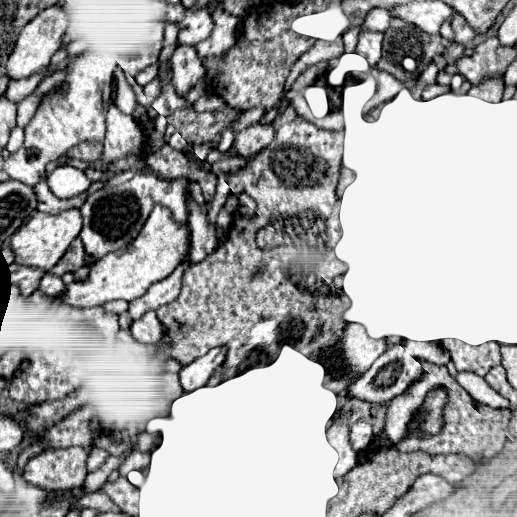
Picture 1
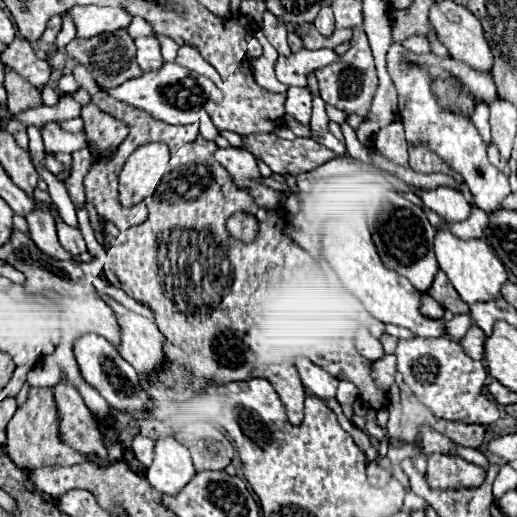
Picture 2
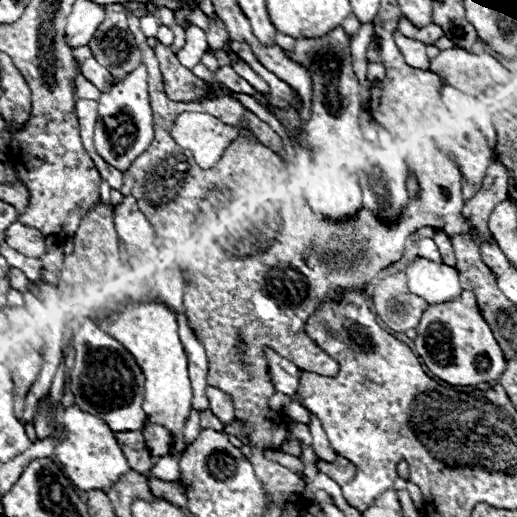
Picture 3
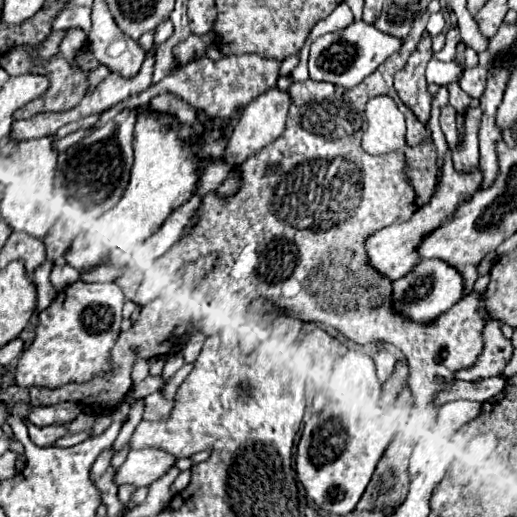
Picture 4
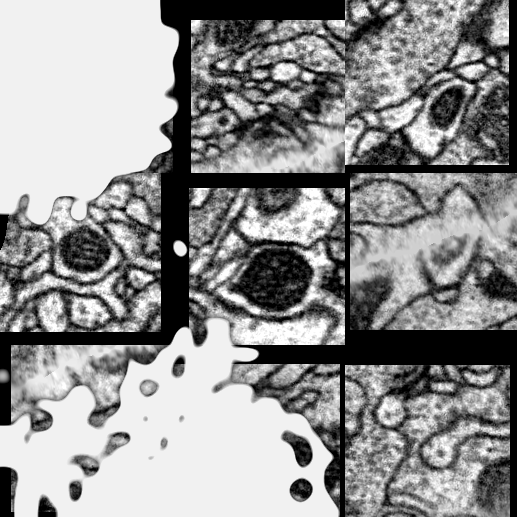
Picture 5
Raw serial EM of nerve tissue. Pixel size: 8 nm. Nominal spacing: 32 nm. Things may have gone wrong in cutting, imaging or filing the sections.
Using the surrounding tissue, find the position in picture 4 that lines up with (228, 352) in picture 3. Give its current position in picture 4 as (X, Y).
(185, 259)

